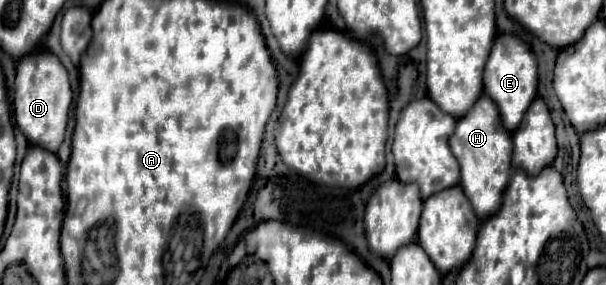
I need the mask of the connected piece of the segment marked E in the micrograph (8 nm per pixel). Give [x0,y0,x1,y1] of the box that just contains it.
[483,35,537,133]

